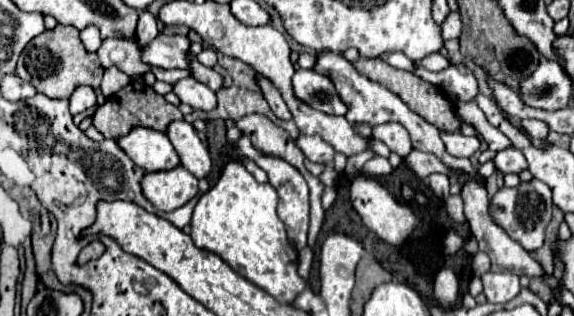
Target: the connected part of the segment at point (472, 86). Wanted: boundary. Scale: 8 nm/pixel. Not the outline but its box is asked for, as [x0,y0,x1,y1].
[414,62,478,102]

